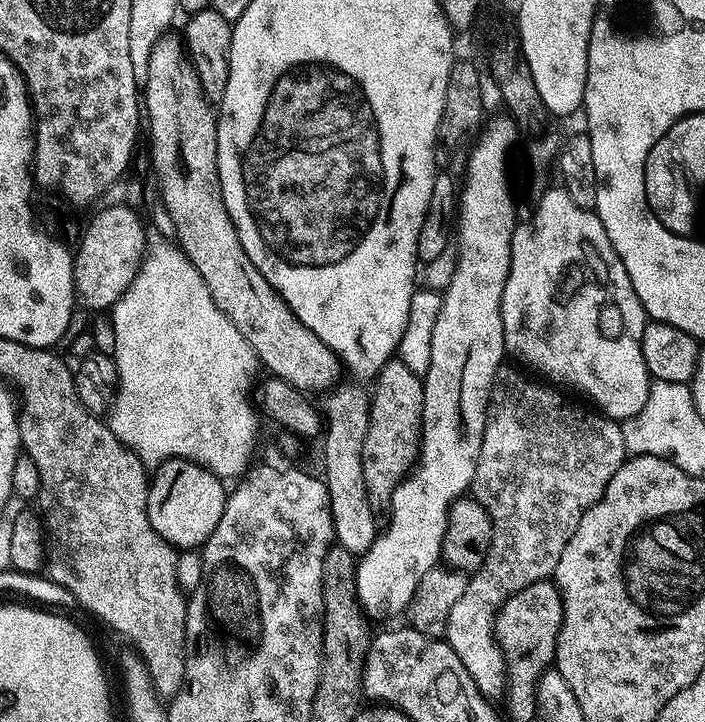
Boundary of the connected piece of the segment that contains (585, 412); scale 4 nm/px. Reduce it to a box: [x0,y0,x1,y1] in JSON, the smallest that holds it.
[444,364,626,698]

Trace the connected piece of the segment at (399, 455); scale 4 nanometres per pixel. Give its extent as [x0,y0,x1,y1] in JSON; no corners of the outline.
[362,358,424,514]

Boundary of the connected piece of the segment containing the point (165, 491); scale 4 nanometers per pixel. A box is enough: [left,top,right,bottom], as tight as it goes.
[148,460,226,550]

